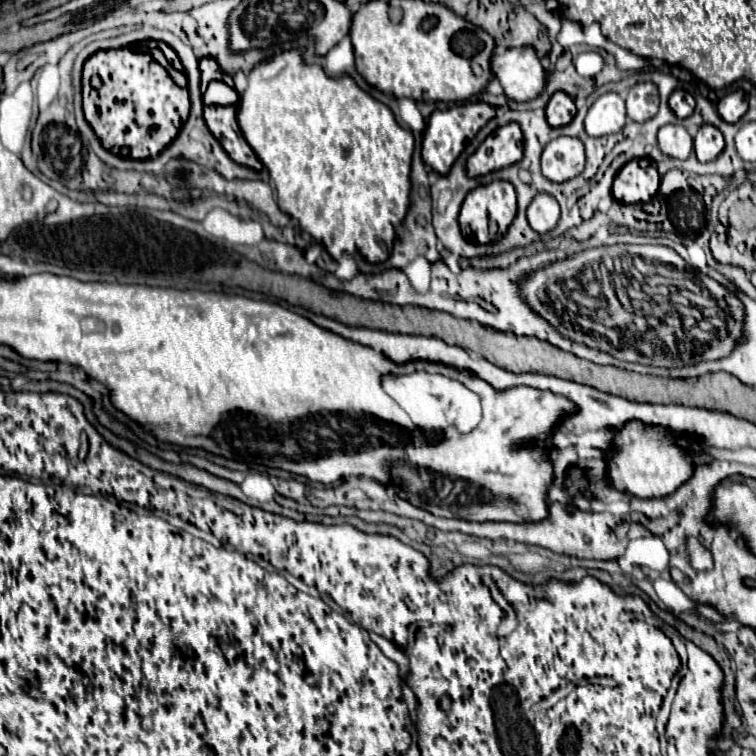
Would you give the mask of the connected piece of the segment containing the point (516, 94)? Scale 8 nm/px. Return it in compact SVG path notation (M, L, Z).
M513 47L495 53L491 67L505 95L513 101L531 101L539 97L549 83L549 73L533 47Z

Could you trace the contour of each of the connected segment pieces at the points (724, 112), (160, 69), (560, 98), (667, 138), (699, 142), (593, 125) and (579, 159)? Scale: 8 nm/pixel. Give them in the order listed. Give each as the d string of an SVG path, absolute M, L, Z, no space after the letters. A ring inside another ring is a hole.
M741 89L725 95L725 97L719 101L717 111L719 111L721 119L727 121L727 123L737 123L737 121L741 121L741 117L743 117L745 111L747 111L747 95L745 95Z
M149 43L141 51L139 45L97 51L85 61L83 111L107 151L117 155L121 147L129 147L129 157L149 159L159 155L175 139L189 115L189 91L175 83L171 69L185 71L177 53L167 43ZM93 75L99 75L103 81L99 89L91 87Z
M563 91L553 93L553 97L547 103L547 121L551 127L563 127L563 125L571 123L575 113L577 113L575 103L567 93L563 93Z
M665 125L657 133L659 149L673 159L687 159L693 151L693 139L681 125Z
M703 125L695 135L695 155L699 161L713 161L725 147L723 135L713 125Z
M605 93L589 107L589 113L585 117L585 131L591 137L603 137L621 131L625 121L627 113L621 95Z
M559 137L545 145L541 169L549 181L563 183L577 177L585 167L583 143L577 137Z

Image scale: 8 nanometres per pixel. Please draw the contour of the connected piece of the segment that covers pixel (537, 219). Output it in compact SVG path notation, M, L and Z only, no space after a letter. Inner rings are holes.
M537 193L527 207L527 219L537 233L547 233L557 225L559 203L549 193Z

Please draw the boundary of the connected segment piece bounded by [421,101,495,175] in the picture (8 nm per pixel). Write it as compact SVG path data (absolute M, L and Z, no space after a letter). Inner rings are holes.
M475 101L475 103L465 103L459 107L451 107L445 111L433 111L429 121L427 121L427 129L425 129L425 137L421 143L421 155L423 161L437 173L445 175L451 167L451 163L459 157L459 153L465 147L465 139L473 139L477 135L477 131L495 117L495 109L483 101Z

